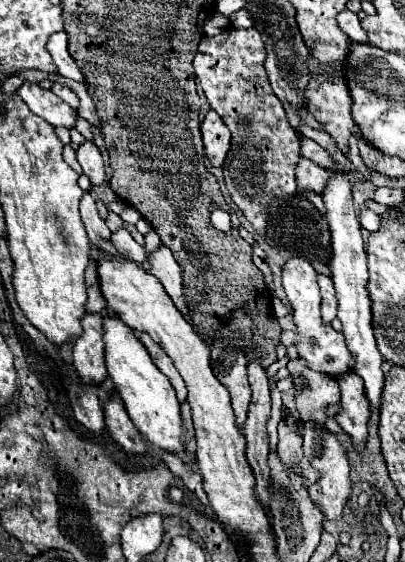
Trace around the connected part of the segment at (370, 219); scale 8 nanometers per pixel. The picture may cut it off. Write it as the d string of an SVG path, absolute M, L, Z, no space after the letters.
M364 209L359 215L359 222L362 228L369 232L375 232L380 227L379 215L369 209Z

